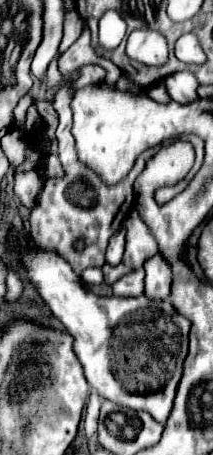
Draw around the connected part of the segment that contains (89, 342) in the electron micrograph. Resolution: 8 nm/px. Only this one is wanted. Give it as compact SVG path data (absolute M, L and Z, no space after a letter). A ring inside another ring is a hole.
M20 249L20 253L28 279L74 337L74 353L84 367L88 385L120 407L146 411L158 423L166 423L188 353L190 323L172 309L170 301L148 301L144 295L124 299L90 293L72 267L56 253L44 253L42 249ZM132 313L136 317L130 317ZM128 317L130 321L124 321Z

